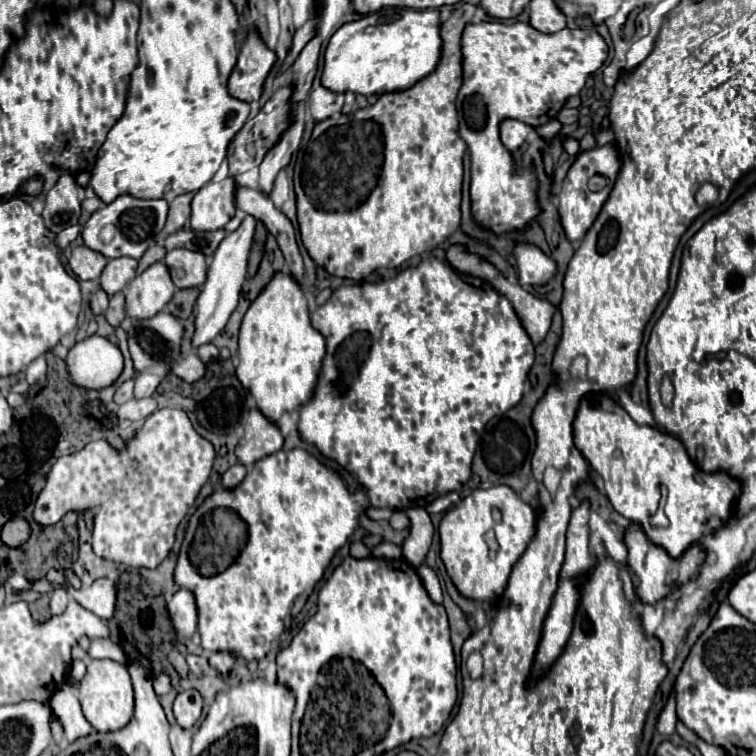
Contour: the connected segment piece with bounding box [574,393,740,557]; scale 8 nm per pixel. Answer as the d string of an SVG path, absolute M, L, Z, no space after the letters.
M588 393L578 407L576 419L574 419L576 435L574 435L574 445L576 449L584 455L588 465L598 471L604 479L604 489L606 495L612 503L612 507L632 523L640 523L646 527L648 523L648 513L652 513L658 507L660 491L658 485L666 485L668 489L668 499L666 499L666 517L670 519L670 527L650 527L644 529L646 535L656 543L662 545L672 557L680 557L692 543L700 541L702 535L712 533L718 527L724 527L732 515L734 515L734 499L740 495L740 483L726 473L704 473L692 463L686 455L686 449L680 439L658 431L656 427L650 425L638 425L626 411L624 407L614 401L606 393Z

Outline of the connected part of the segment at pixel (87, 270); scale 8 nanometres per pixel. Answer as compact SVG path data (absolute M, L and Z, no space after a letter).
M80 245L80 247L72 249L72 257L68 263L80 279L98 279L102 269L106 267L108 259L102 257L102 253L94 251L86 245Z

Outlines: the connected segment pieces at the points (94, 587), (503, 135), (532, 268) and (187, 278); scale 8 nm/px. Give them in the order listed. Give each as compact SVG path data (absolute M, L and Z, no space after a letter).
M102 577L96 579L90 587L82 587L78 591L70 589L70 595L88 611L98 615L100 619L110 619L114 615L116 605L116 581Z
M502 119L500 121L500 139L510 151L516 151L526 141L530 131L532 131L532 127L522 121L516 121L516 119Z
M520 243L514 247L512 253L518 263L520 283L546 285L556 275L556 263L548 255L544 255L538 247Z
M172 249L166 253L164 263L172 271L176 287L200 287L206 281L206 257L204 253L190 249Z

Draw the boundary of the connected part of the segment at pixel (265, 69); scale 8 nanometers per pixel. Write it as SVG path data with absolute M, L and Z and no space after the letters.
M256 29L248 31L248 37L240 49L238 63L228 79L228 91L240 101L258 101L264 81L276 63L276 53L270 51Z

